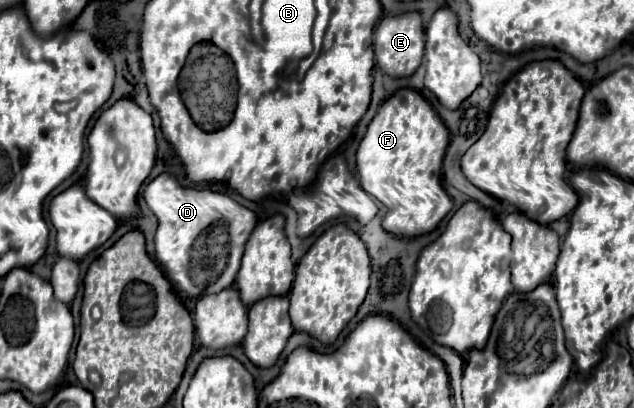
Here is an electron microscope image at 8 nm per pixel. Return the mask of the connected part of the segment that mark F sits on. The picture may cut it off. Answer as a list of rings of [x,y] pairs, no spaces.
[[[398,90],[370,122],[362,138],[356,164],[362,188],[386,206],[382,228],[392,236],[416,238],[436,230],[452,210],[452,198],[442,188],[442,160],[450,142],[448,128],[432,106],[414,90]]]

